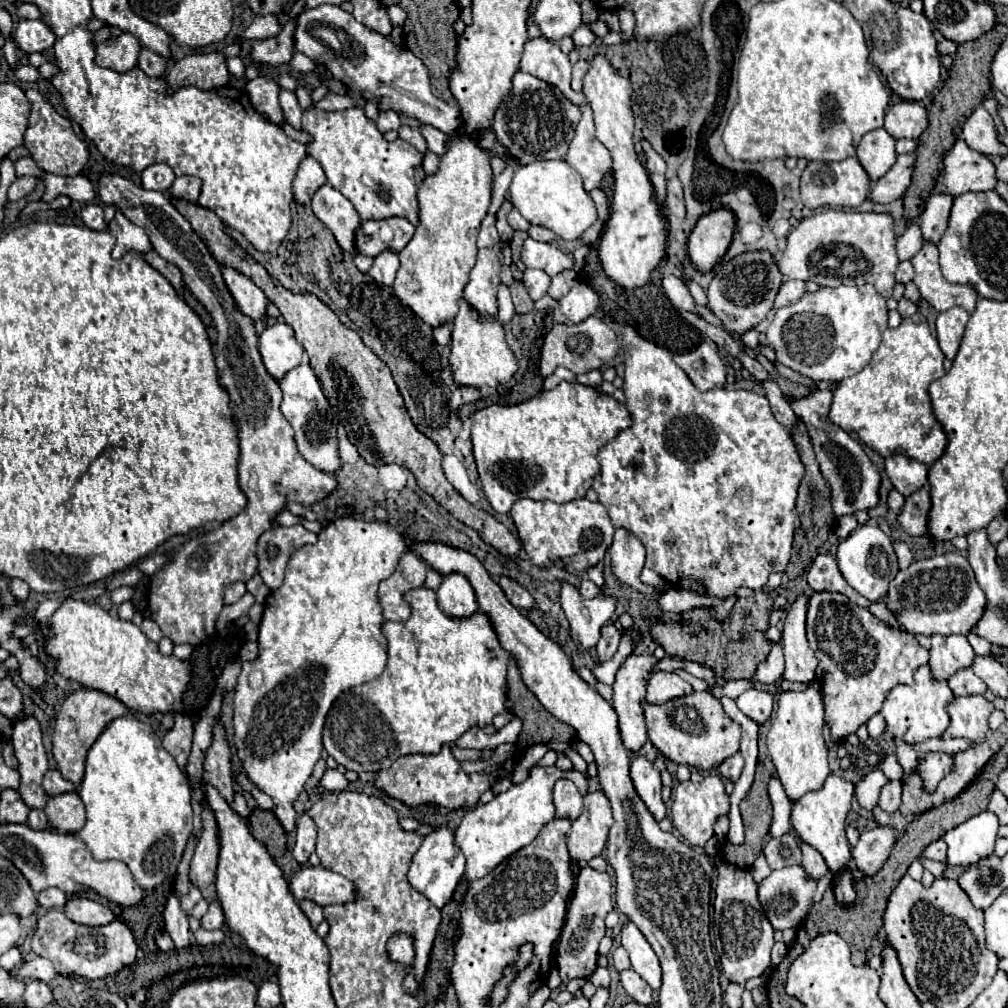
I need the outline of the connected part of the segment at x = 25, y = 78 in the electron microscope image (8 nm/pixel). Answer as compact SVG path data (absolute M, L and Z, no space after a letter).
M21 65L14 71L15 77L22 82L36 82L42 81L37 68L31 65Z

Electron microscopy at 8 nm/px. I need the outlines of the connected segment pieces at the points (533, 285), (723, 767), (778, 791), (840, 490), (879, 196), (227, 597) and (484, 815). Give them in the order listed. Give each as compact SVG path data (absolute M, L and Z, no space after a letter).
M526 269L522 283L528 289L528 295L536 301L546 295L546 291L550 287L550 277L540 269Z
M734 753L732 757L728 757L726 761L722 761L720 763L720 773L724 775L724 777L728 777L730 781L738 781L738 777L740 777L740 773L742 773L742 767L744 767L744 757L742 757L742 753Z
M771 777L768 783L768 793L773 807L770 835L781 837L791 829L791 802L788 799L781 782Z
M812 389L810 395L806 395L802 399L792 399L792 397L786 397L786 399L788 399L792 411L806 425L806 431L808 431L810 441L814 445L816 459L820 463L820 471L822 471L822 475L824 475L824 479L832 491L832 511L836 513L836 517L852 515L856 511L862 511L862 509L868 511L868 509L876 507L880 501L880 495L878 495L880 473L878 473L876 465L868 459L868 455L864 453L862 445L856 439L852 439L840 427L830 425L828 409L832 403L832 393Z
M914 153L898 155L898 161L894 163L894 167L874 183L870 191L870 201L872 203L892 203L900 199L910 185L914 159L916 159Z
M232 583L232 585L228 585L226 589L224 589L224 603L226 605L230 605L230 603L236 603L242 595L246 593L246 585L244 583Z
M534 765L522 783L512 785L508 791L496 795L490 803L478 803L476 807L466 811L460 827L456 829L456 843L466 855L464 875L470 881L488 875L508 855L530 845L540 833L540 829L554 819L552 787L562 777L566 777L566 773L560 771L556 765Z

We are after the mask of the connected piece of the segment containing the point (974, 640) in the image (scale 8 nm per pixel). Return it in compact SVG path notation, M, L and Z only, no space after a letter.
M970 631L966 637L968 637L968 643L972 645L972 649L974 649L978 655L990 655L990 643L988 643L984 637L976 635L974 631Z

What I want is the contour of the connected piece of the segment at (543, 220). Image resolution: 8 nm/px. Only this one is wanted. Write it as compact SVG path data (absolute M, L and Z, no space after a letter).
M564 159L518 165L510 185L510 201L532 225L548 227L566 241L580 239L582 233L598 219L596 205L590 193L584 191L578 171L572 169Z

